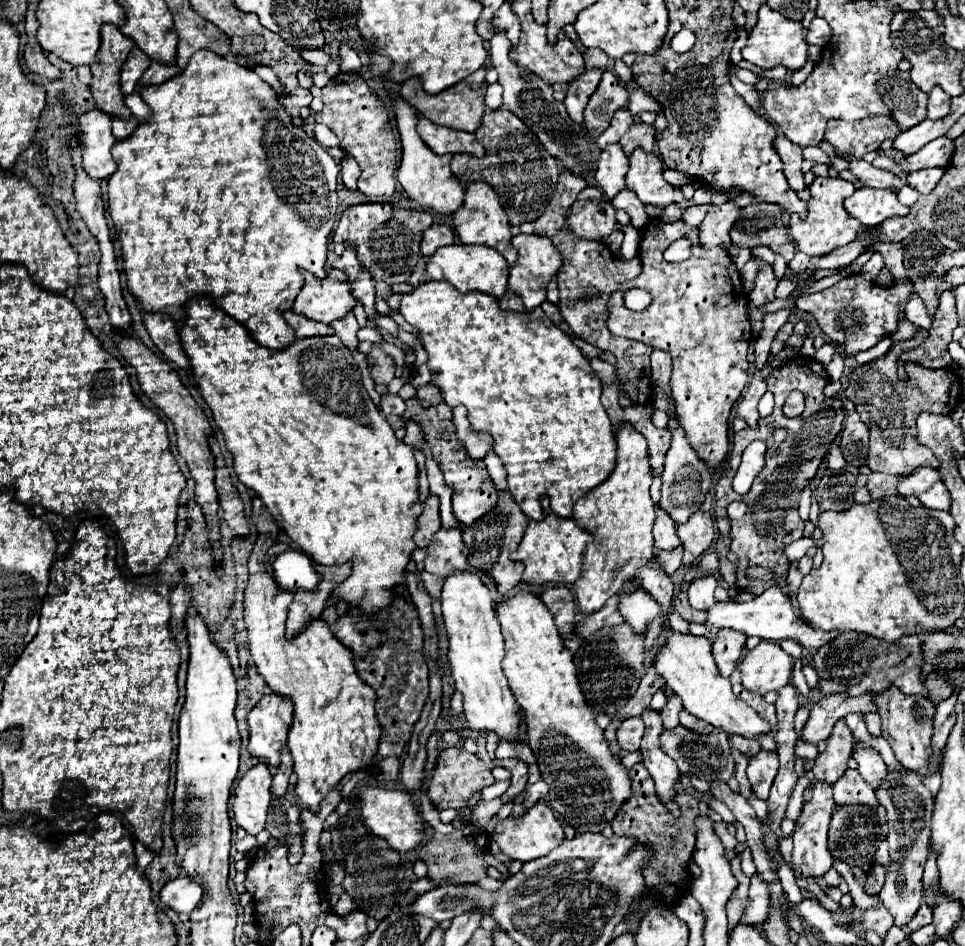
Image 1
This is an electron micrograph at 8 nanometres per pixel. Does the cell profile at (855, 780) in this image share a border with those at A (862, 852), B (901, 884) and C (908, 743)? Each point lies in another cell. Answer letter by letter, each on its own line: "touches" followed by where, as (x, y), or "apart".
A: touches (860, 803)
B: touches (876, 797)
C: apart

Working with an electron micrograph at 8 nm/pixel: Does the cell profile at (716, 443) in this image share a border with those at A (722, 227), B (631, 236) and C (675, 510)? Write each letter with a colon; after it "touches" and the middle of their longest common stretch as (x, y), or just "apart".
A: touches (708, 247)
B: touches (640, 243)
C: touches (694, 449)

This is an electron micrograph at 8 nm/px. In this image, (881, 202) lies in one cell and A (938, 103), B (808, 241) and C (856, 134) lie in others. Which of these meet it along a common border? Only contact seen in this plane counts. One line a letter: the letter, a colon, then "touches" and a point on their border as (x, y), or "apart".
A: apart
B: touches (850, 214)
C: apart

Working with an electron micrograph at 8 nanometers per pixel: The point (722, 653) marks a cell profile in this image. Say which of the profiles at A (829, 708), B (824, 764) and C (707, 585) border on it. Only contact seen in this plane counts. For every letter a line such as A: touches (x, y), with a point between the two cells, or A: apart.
A: apart
B: apart
C: apart

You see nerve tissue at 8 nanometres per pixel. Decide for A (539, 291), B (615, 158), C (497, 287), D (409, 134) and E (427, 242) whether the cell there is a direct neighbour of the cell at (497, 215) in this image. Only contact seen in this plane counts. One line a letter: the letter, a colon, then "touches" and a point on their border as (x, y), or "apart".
A: touches (516, 252)
B: apart
C: touches (487, 246)
D: touches (463, 201)
E: touches (455, 234)

